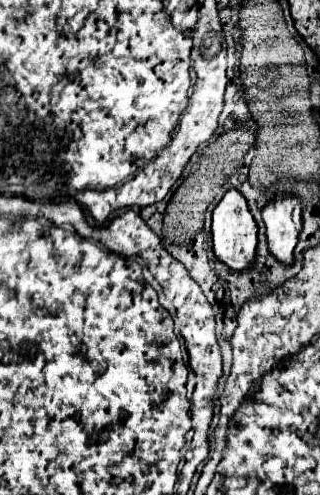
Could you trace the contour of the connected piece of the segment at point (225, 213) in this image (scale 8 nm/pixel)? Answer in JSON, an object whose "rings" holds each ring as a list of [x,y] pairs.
{"rings":[[[232,188],[228,190],[222,200],[216,204],[214,212],[212,212],[212,236],[214,236],[214,254],[220,262],[224,262],[230,270],[246,270],[252,260],[254,260],[254,252],[256,252],[256,244],[258,244],[258,238],[256,238],[256,222],[250,214],[250,208],[248,208],[248,202],[246,198],[242,196],[240,190]]]}

